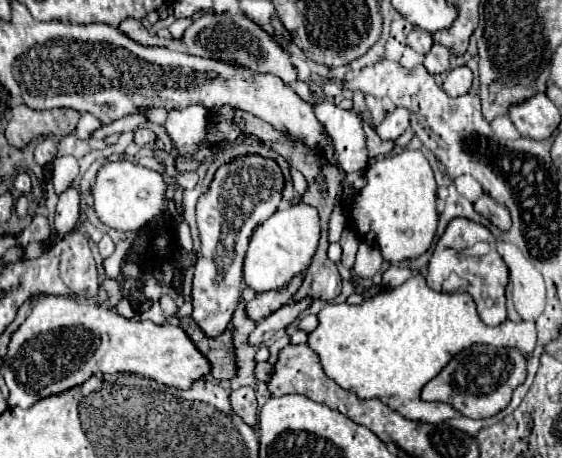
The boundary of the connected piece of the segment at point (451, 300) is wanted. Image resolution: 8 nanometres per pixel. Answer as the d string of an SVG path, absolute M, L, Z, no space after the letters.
M415 275L407 279L403 285L395 289L387 289L377 293L375 297L363 301L361 305L325 305L321 309L319 327L309 333L307 345L321 357L321 365L339 387L353 391L361 399L377 397L387 403L391 409L401 413L407 419L421 421L421 423L441 423L457 415L457 411L447 403L429 403L421 399L421 389L429 383L441 369L463 349L471 347L473 343L485 343L493 347L515 347L525 357L531 355L535 349L535 321L503 321L501 325L491 327L485 325L475 309L475 301L469 293L437 293L429 289L423 275Z

